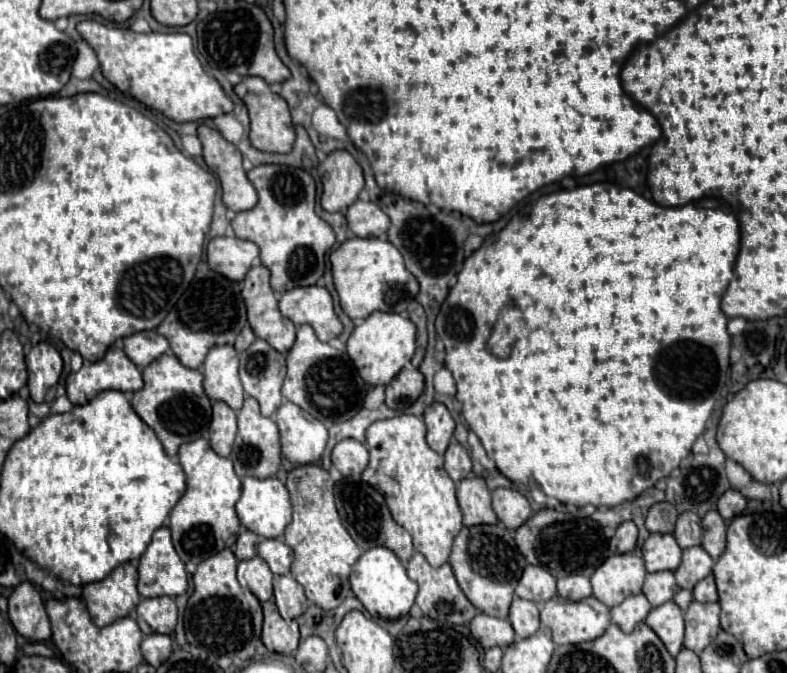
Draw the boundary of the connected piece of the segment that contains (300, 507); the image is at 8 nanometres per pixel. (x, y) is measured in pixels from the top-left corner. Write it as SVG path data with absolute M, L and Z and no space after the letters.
M300 465L288 473L286 489L292 497L294 519L286 527L284 541L294 549L292 577L304 587L310 603L322 609L336 609L350 595L350 567L362 555L362 549L350 539L334 505L334 481L320 465Z

